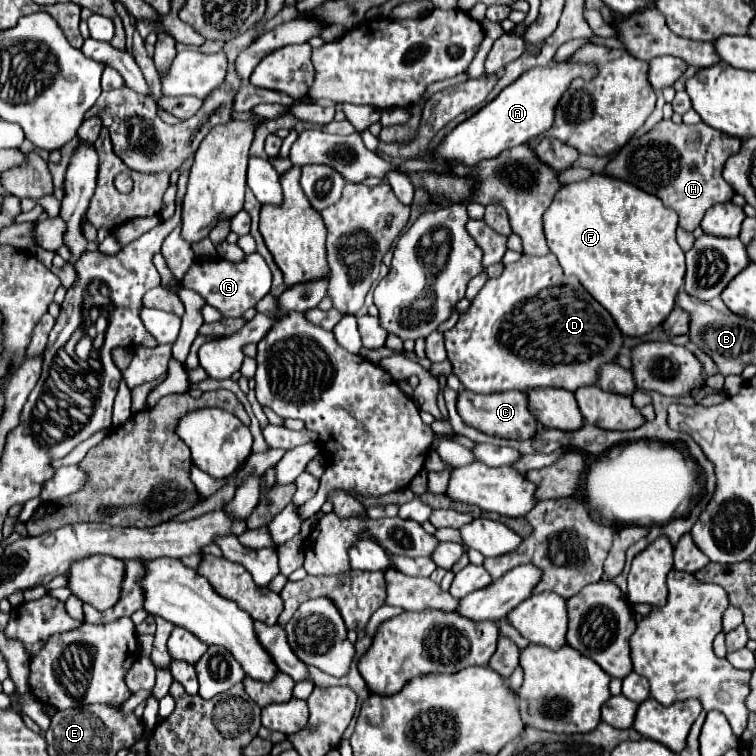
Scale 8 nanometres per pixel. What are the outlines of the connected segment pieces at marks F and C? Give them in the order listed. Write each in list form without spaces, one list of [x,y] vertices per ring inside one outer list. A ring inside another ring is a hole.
[[[592,174],[588,180],[560,188],[544,214],[544,232],[550,252],[556,254],[566,276],[576,276],[580,284],[598,300],[616,320],[626,336],[644,336],[660,326],[676,308],[676,296],[684,284],[684,252],[676,242],[678,214],[664,208],[662,200],[646,194],[624,180],[604,174]]]
[[[462,390],[456,402],[458,414],[464,424],[474,426],[476,430],[498,436],[498,438],[512,438],[512,440],[528,440],[538,430],[538,422],[528,412],[528,396],[518,390],[510,392],[494,392],[494,394],[476,394],[470,390]]]

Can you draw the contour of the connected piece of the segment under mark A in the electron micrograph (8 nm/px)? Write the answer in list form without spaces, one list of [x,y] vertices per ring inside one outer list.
[[[572,60],[556,62],[554,66],[530,68],[514,84],[506,86],[490,104],[478,110],[474,116],[458,124],[444,142],[436,148],[436,156],[444,162],[460,160],[462,164],[478,164],[482,160],[498,156],[502,150],[514,148],[518,144],[530,142],[532,138],[542,136],[554,124],[554,108],[572,80],[592,80],[596,76],[596,64],[582,64]]]

